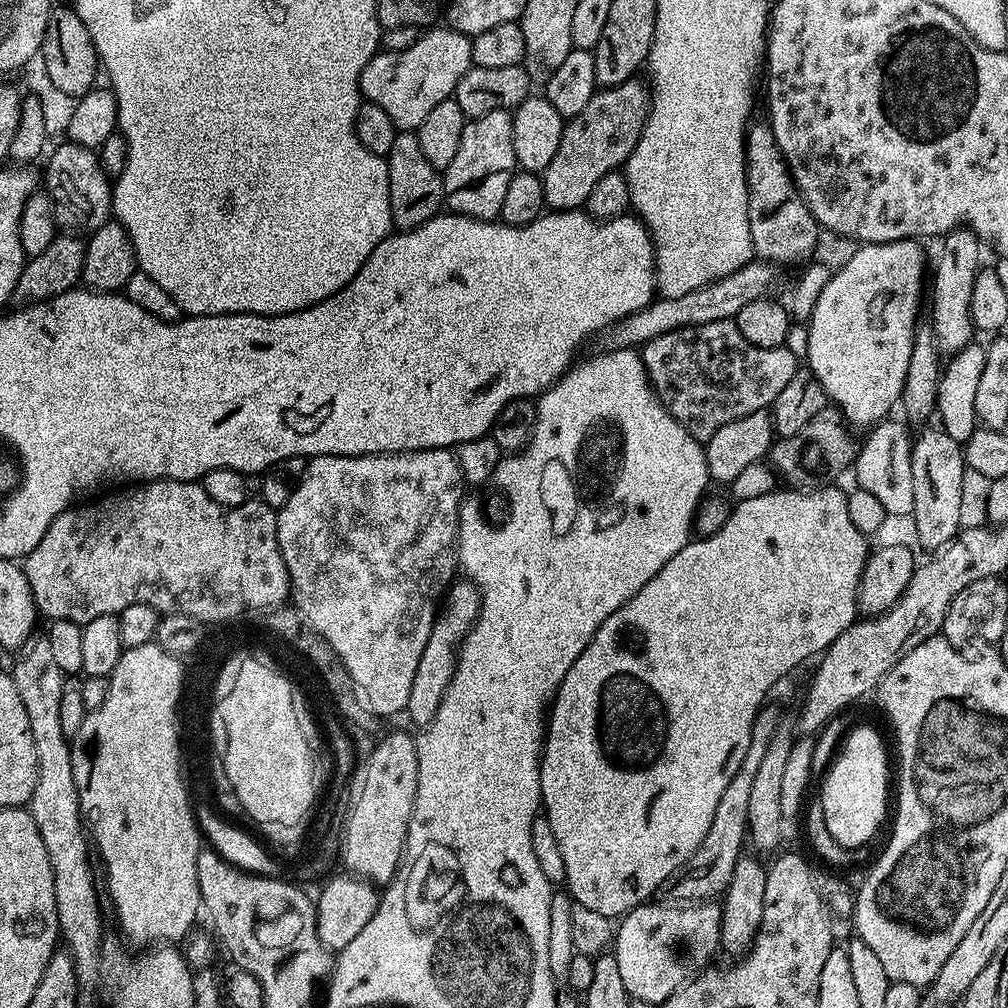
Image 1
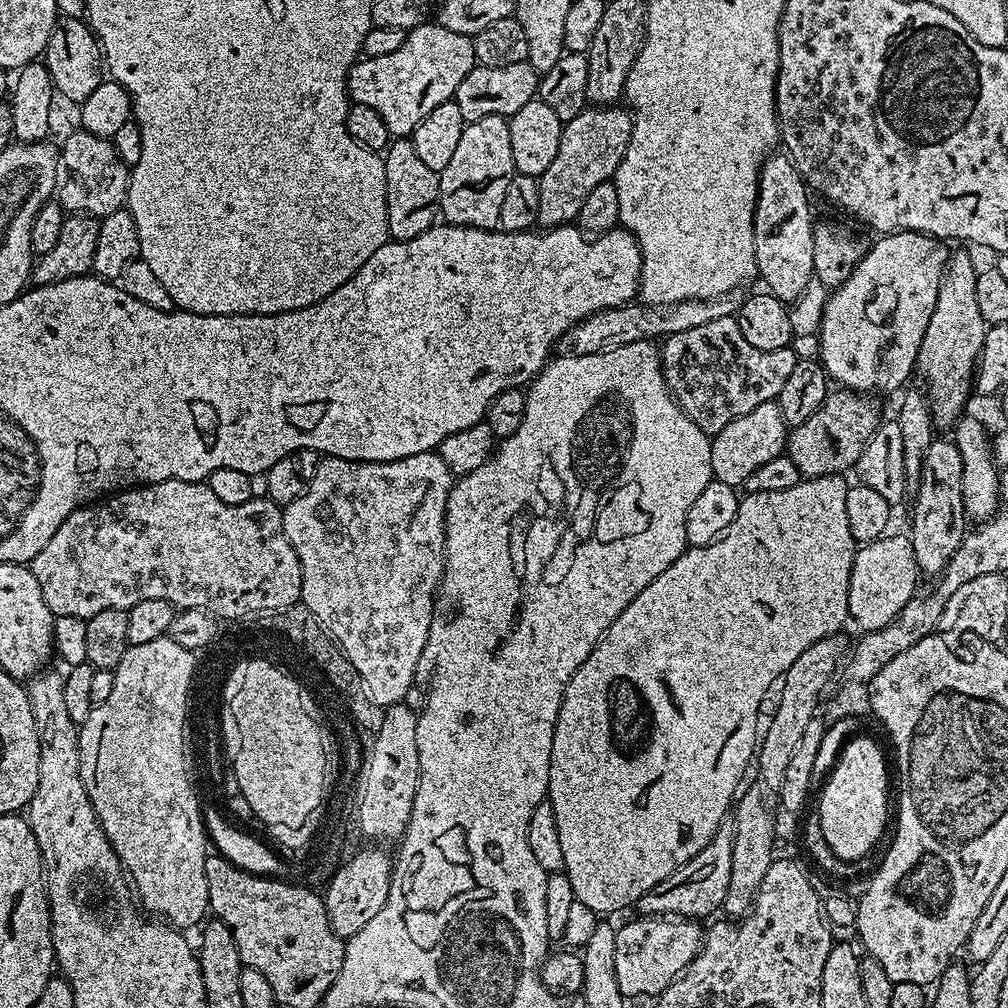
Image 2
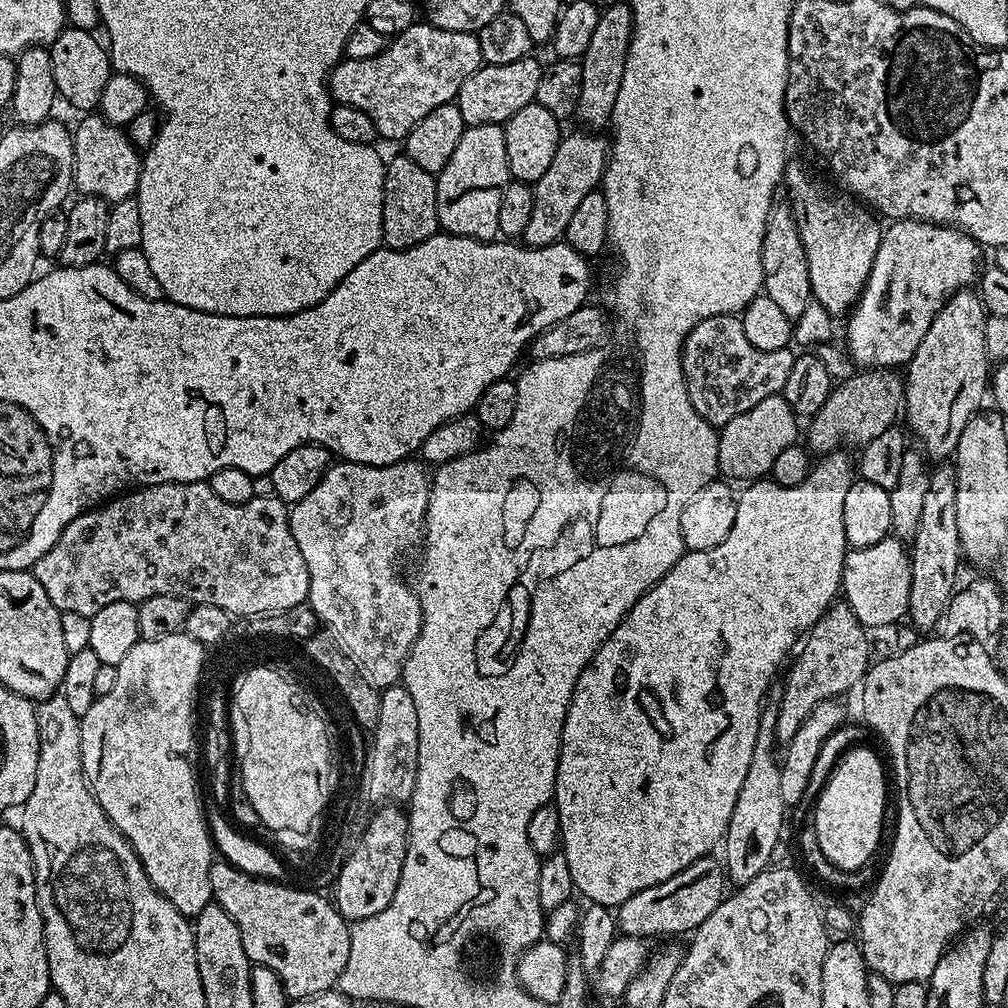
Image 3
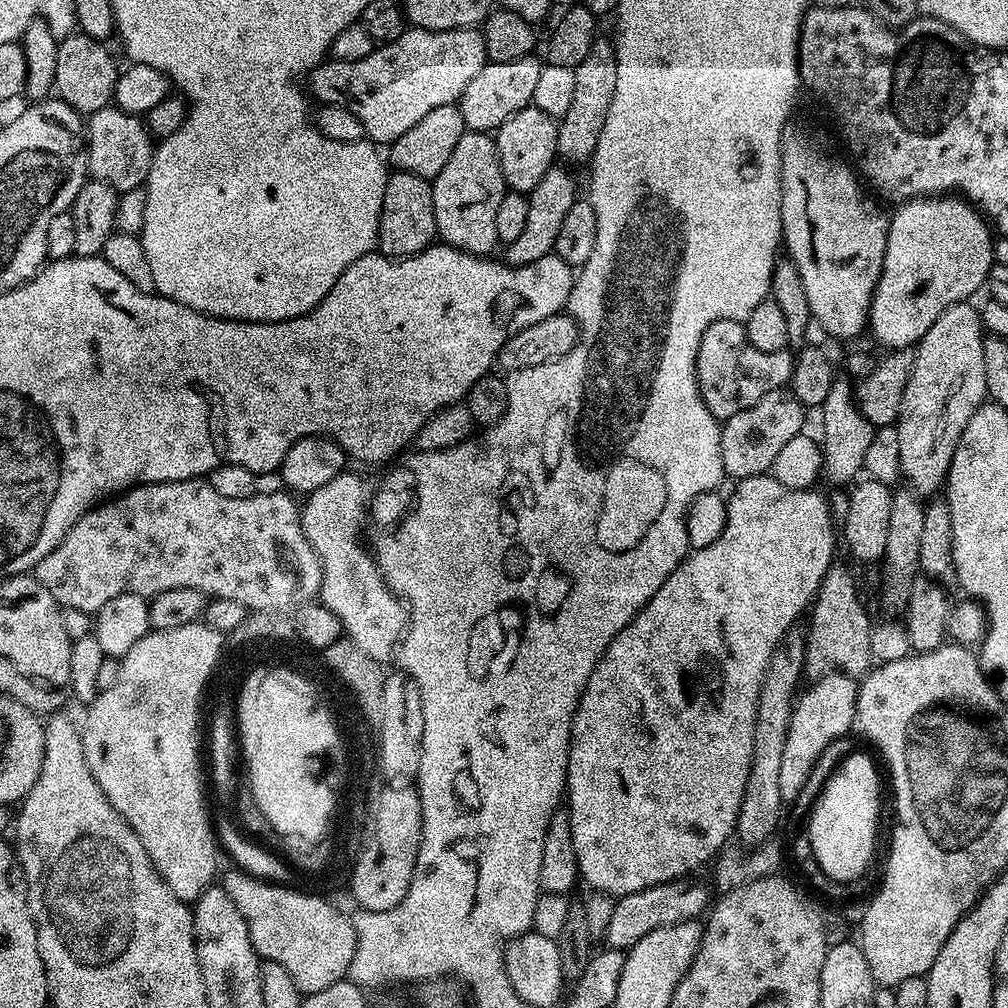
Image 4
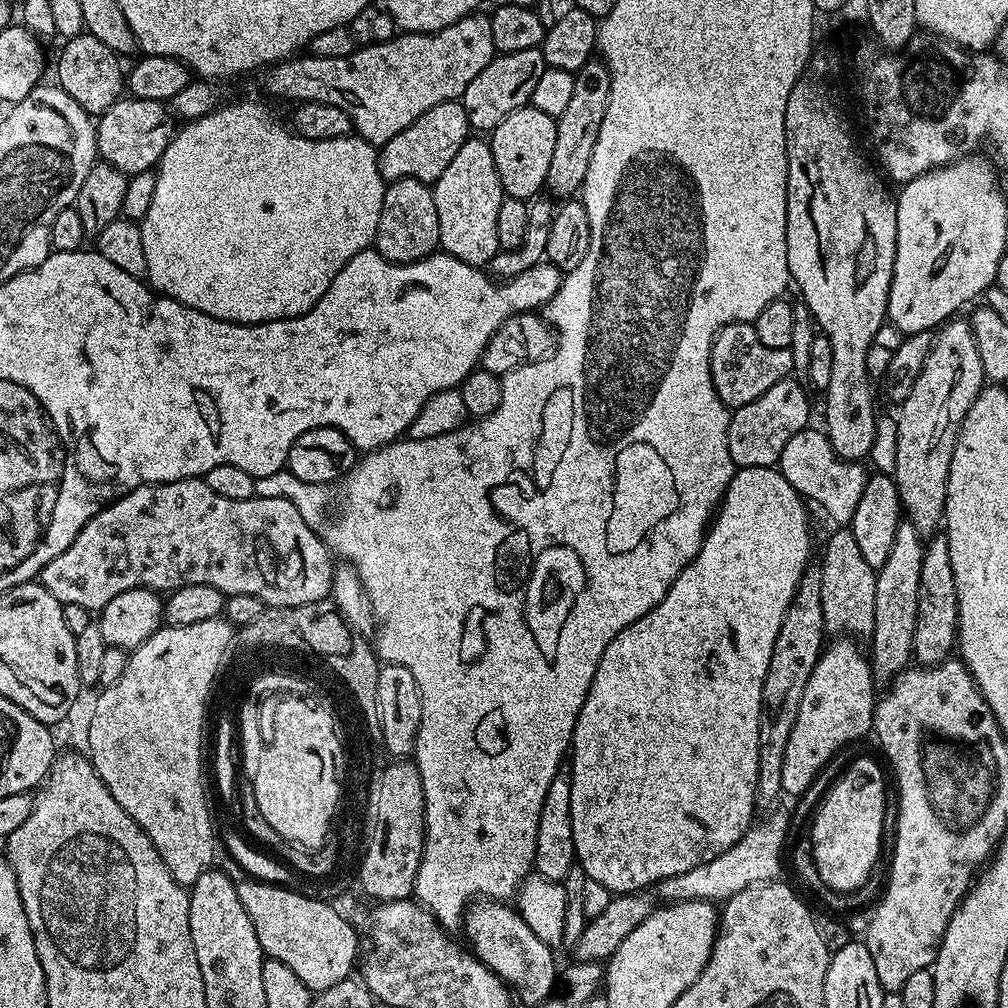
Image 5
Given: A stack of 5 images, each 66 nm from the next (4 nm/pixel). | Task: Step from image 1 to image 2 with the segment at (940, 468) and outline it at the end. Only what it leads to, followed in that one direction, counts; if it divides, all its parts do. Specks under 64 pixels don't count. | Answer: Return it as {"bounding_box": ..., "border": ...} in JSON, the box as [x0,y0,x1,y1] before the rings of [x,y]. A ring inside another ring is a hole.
{"bounding_box":[910,439,966,577],"border":[[[933,439],[930,450],[926,450],[922,462],[922,478],[914,493],[916,502],[912,506],[912,530],[910,537],[914,546],[919,571],[926,577],[939,577],[944,567],[954,558],[958,546],[964,540],[966,513],[962,490],[962,454],[951,439]]]}

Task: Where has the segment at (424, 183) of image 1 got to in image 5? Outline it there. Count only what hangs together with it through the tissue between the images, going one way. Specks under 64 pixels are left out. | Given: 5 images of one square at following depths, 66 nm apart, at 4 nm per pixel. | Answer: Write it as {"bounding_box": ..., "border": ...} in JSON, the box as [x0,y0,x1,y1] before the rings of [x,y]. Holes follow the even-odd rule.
{"bounding_box":[374,178,440,264],"border":[[[402,178],[385,187],[374,247],[391,264],[412,264],[440,248],[438,209],[434,206],[434,194],[429,185],[414,178]]]}

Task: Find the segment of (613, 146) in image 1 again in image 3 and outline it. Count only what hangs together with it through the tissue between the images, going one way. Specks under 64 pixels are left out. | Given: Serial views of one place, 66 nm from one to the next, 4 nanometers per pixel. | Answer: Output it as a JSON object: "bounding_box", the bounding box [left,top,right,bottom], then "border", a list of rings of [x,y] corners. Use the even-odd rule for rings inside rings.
{"bounding_box":[522,130,610,248],"border":[[[579,130],[572,132],[561,139],[558,150],[554,150],[554,159],[550,162],[550,167],[546,169],[546,174],[538,178],[533,187],[534,210],[530,213],[530,223],[526,225],[522,240],[530,248],[541,248],[551,244],[559,244],[564,240],[566,226],[570,226],[570,218],[575,213],[576,207],[582,203],[582,198],[586,194],[597,191],[601,187],[604,179],[604,169],[608,166],[608,154],[610,144],[607,139],[603,140],[603,135],[592,130]]]}

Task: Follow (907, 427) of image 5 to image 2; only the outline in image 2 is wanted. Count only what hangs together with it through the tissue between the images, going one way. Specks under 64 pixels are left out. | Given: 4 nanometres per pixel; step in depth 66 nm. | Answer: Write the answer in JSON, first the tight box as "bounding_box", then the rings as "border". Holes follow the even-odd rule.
{"bounding_box":[916,251,986,429],"border":[[[953,251],[949,255],[944,281],[938,290],[938,302],[934,306],[934,314],[930,314],[930,326],[926,326],[916,359],[918,376],[924,379],[923,387],[932,407],[933,421],[948,429],[965,415],[964,403],[968,395],[973,395],[974,377],[983,348],[986,325],[982,310],[978,310],[977,275],[978,268],[972,265],[970,253]]]}

